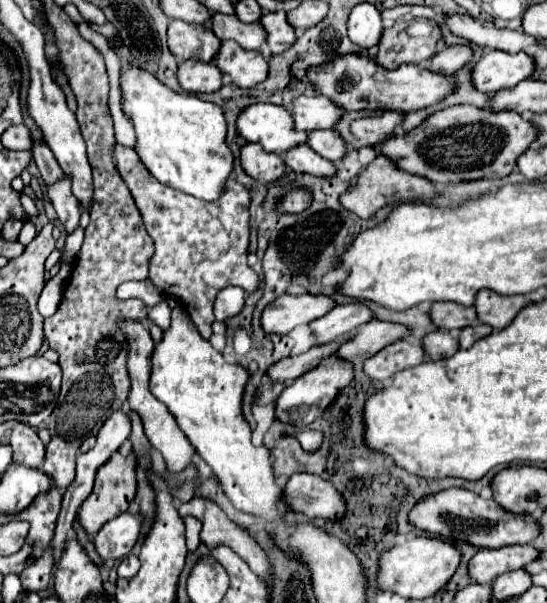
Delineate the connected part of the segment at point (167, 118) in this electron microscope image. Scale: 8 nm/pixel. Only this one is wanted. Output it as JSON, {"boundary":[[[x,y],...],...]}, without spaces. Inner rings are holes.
{"boundary":[[[108,41],[120,59],[122,111],[136,129],[134,151],[146,169],[164,185],[184,191],[202,201],[216,201],[224,189],[224,181],[232,173],[232,153],[226,145],[226,121],[222,109],[202,101],[196,95],[176,93],[154,75],[146,73],[128,45]]]}

